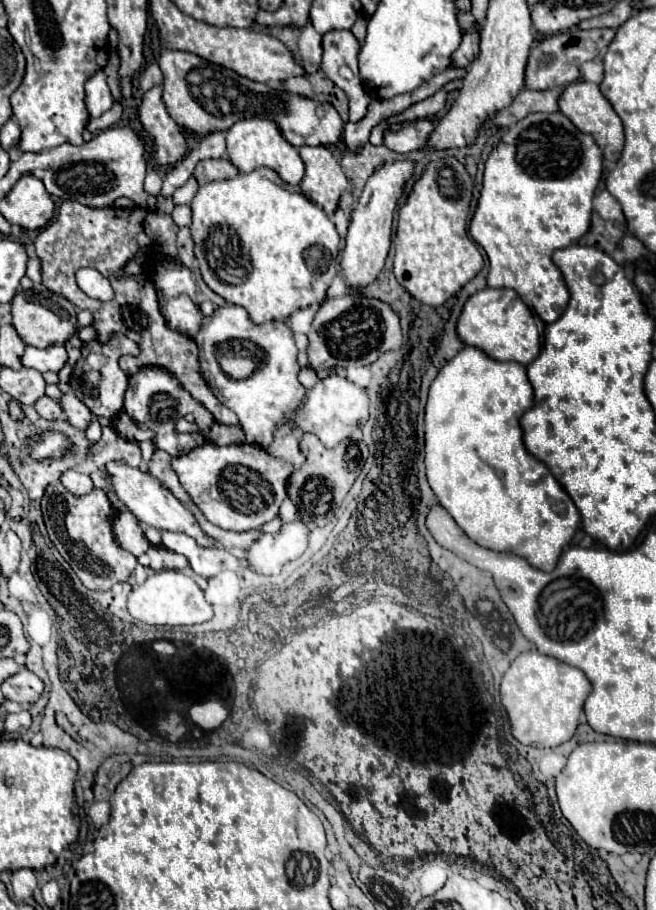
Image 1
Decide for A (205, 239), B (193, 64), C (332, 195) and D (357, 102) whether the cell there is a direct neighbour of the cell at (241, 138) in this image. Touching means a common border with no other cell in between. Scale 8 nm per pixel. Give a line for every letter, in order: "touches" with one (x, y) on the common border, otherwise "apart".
A: touches (254, 169)
B: touches (269, 121)
C: touches (304, 166)
D: apart

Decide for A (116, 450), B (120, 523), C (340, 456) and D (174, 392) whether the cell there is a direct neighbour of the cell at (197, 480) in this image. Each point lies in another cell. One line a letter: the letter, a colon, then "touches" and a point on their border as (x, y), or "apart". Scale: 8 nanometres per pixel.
A: apart
B: apart
C: touches (286, 481)
D: touches (190, 450)

